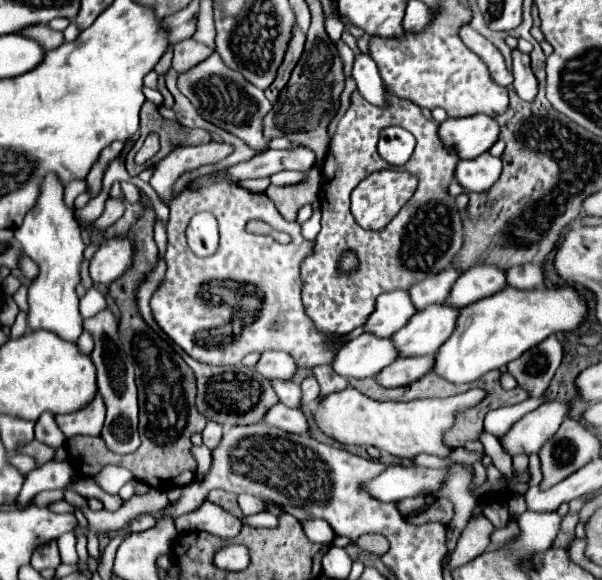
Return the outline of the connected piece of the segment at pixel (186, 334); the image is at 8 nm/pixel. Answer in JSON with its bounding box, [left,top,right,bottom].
[151,182,339,368]

